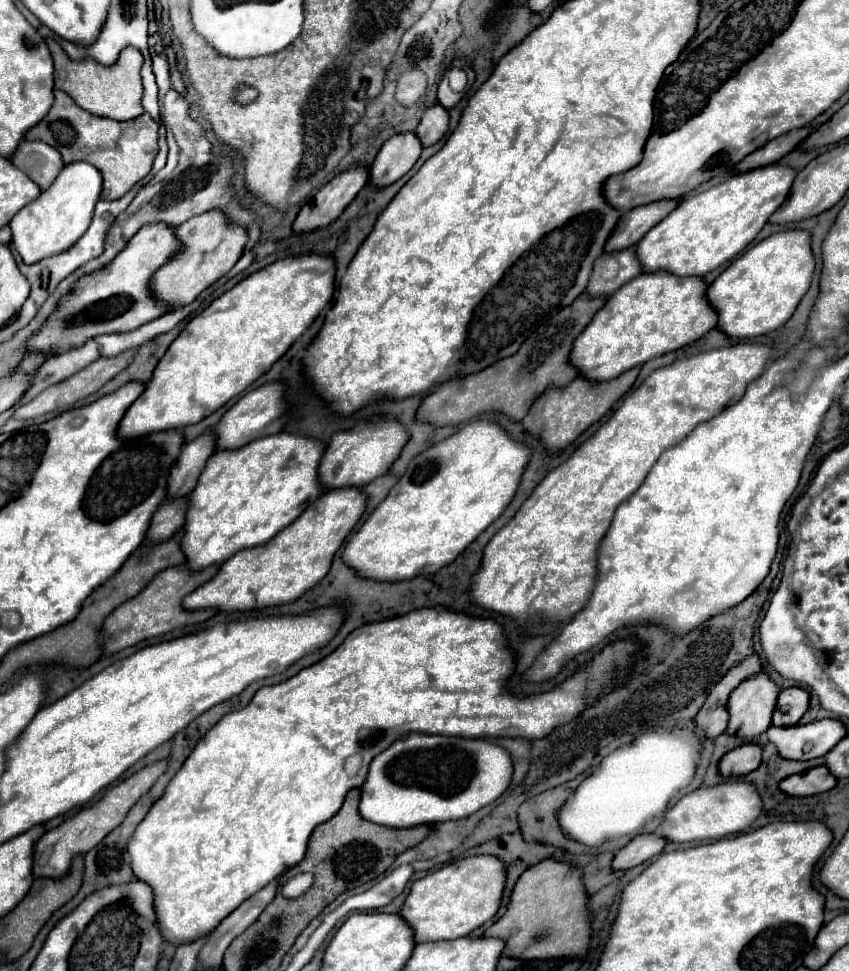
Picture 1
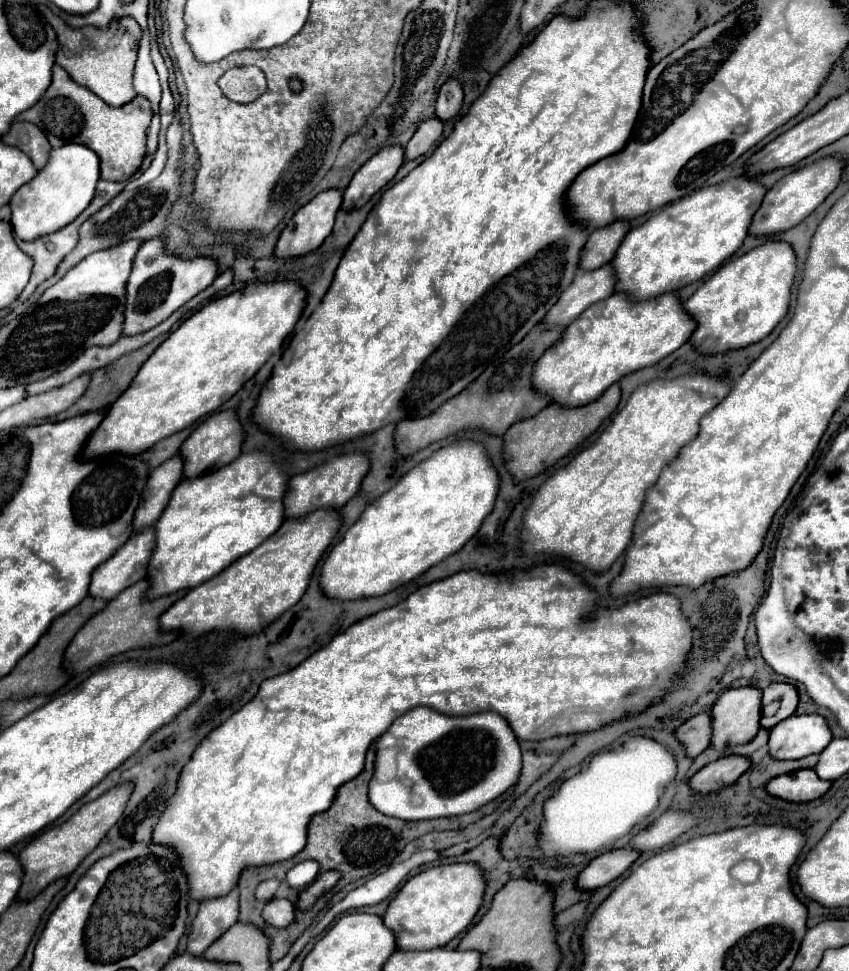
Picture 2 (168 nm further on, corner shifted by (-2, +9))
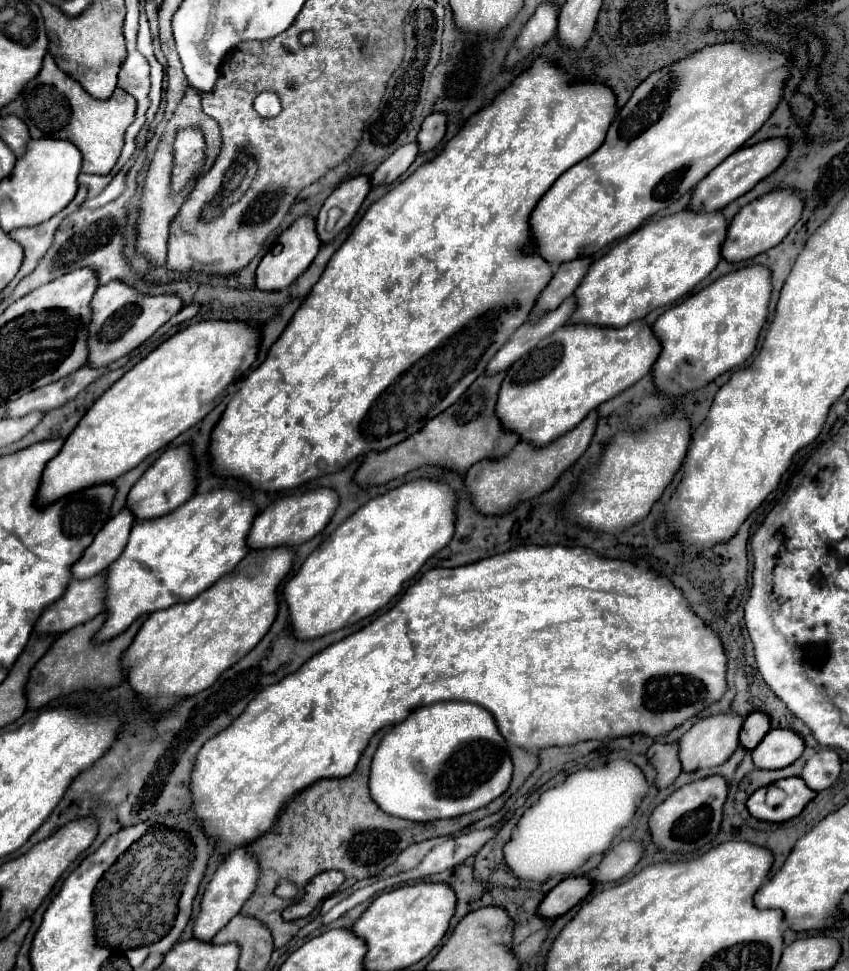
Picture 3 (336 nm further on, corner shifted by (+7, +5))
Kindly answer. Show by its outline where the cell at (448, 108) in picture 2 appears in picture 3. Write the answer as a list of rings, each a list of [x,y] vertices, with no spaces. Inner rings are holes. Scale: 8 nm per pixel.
[[[433,112],[433,114],[429,114],[423,120],[421,132],[417,136],[421,152],[427,152],[427,150],[435,148],[441,142],[441,138],[445,136],[445,128],[447,128],[447,116],[445,116],[445,112]]]

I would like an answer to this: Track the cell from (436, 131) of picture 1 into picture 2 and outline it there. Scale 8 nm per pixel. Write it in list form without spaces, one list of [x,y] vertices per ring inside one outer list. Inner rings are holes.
[[[438,118],[424,120],[418,126],[412,140],[404,148],[404,162],[410,162],[410,160],[416,160],[416,158],[424,156],[436,144],[436,140],[440,136],[442,136],[442,122]]]

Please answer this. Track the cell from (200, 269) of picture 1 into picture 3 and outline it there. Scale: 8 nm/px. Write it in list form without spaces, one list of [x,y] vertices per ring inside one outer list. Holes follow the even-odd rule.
[[[113,280],[97,288],[91,306],[95,310],[95,318],[91,324],[91,356],[87,358],[87,362],[91,366],[105,366],[107,362],[129,354],[141,342],[145,342],[157,328],[161,328],[171,316],[175,316],[183,308],[183,300],[177,294],[141,294],[133,286],[121,280]]]

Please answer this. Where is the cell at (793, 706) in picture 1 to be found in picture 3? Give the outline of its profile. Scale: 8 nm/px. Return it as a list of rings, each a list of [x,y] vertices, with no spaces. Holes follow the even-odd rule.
[[[751,712],[745,718],[745,724],[739,734],[741,746],[745,746],[747,750],[753,750],[763,740],[763,736],[769,732],[769,728],[771,728],[771,722],[765,712]]]

